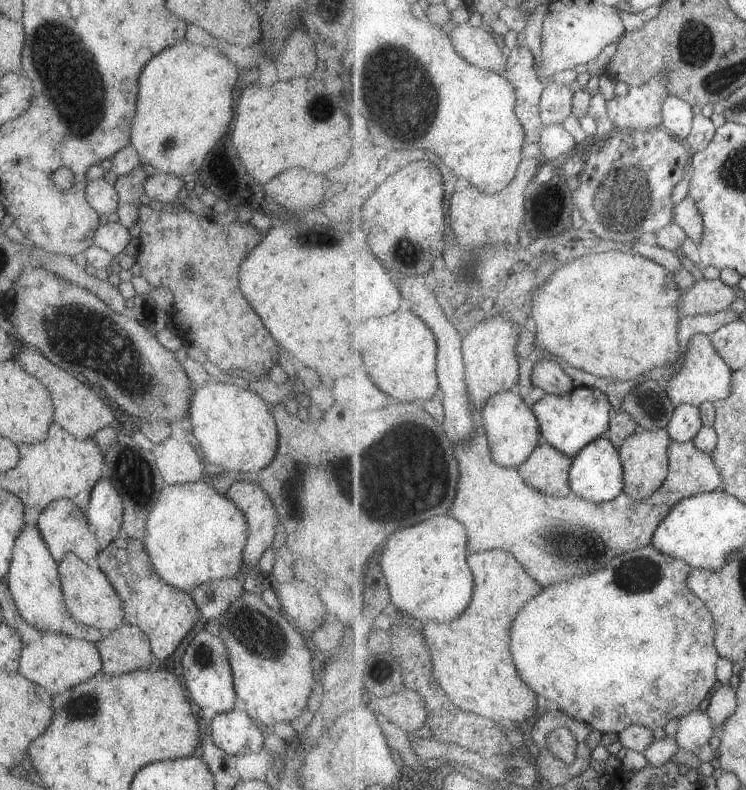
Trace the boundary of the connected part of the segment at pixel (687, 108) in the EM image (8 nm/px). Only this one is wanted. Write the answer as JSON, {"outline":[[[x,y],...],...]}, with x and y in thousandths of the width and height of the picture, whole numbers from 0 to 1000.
{"outline":[[[895,119],[890,127],[887,161],[902,171],[921,175],[928,166],[932,142],[929,133],[912,122]]]}

